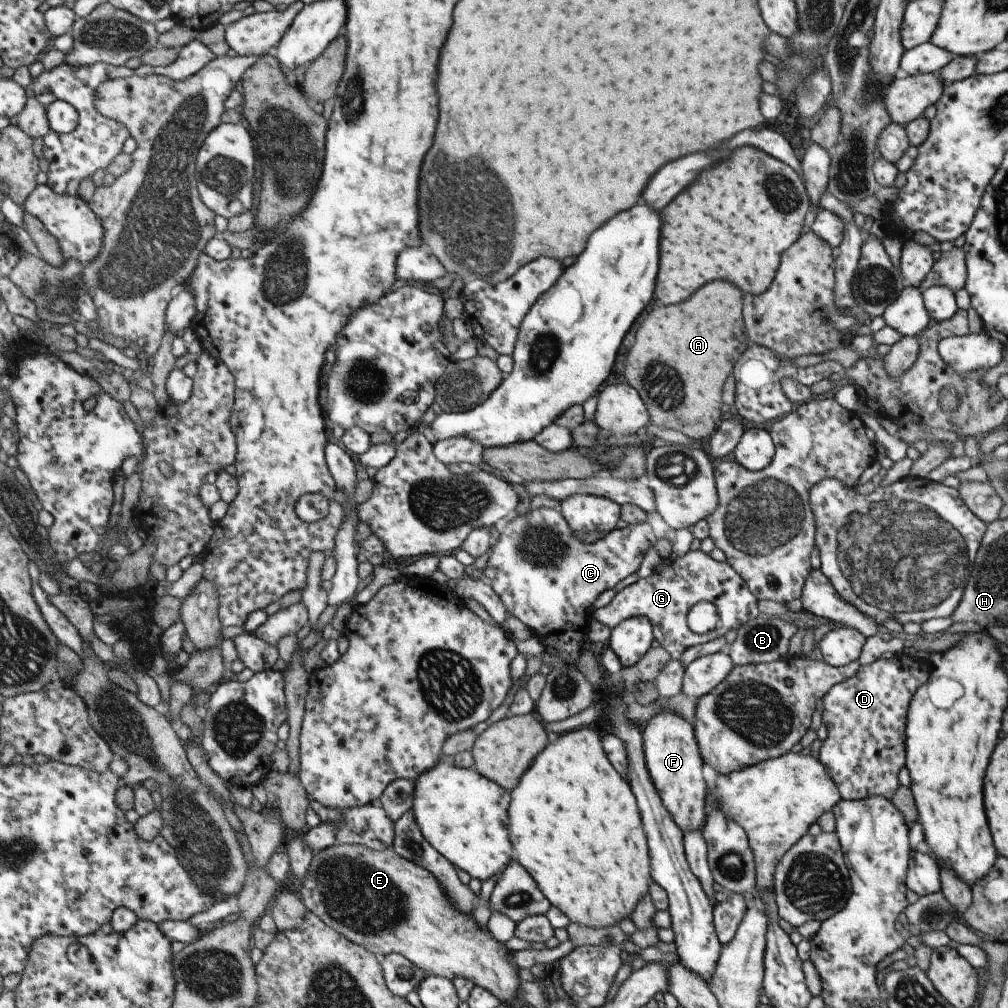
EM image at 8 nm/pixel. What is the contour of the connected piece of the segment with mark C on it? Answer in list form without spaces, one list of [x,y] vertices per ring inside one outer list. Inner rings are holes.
[[[553,508],[527,510],[526,514],[516,516],[507,522],[505,529],[495,545],[491,544],[489,558],[483,571],[483,579],[491,590],[499,596],[503,608],[527,627],[543,647],[553,648],[553,655],[575,667],[581,646],[586,640],[587,624],[592,618],[593,600],[603,591],[612,589],[626,576],[635,573],[649,547],[655,545],[655,536],[647,523],[629,524],[624,528],[615,528],[593,544],[579,542],[572,536],[567,522],[560,512]]]

